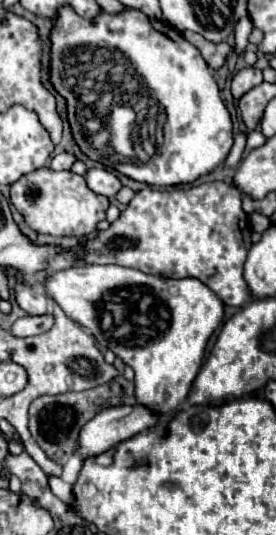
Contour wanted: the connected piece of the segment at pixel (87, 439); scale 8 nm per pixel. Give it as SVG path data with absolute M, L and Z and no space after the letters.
M142 405L134 407L110 407L100 411L94 419L90 419L80 435L76 453L84 461L86 457L96 457L118 443L132 439L140 431L156 425L160 417Z

